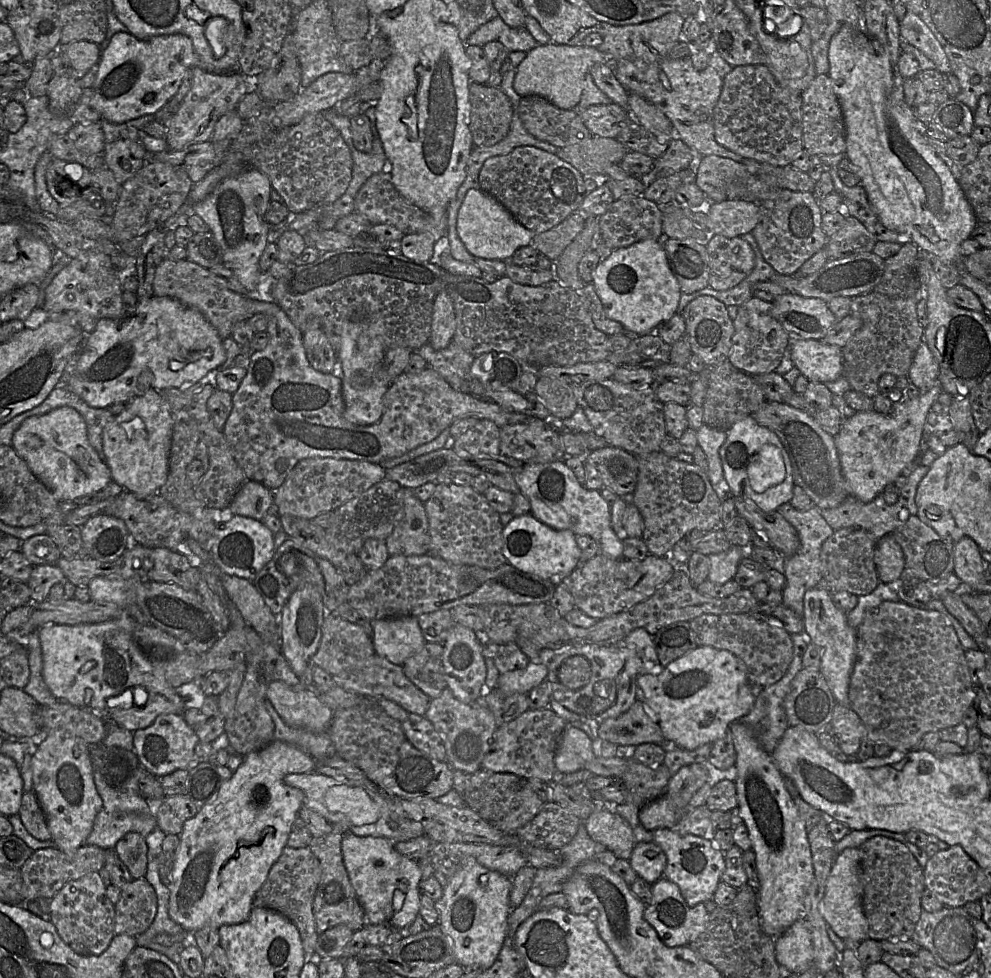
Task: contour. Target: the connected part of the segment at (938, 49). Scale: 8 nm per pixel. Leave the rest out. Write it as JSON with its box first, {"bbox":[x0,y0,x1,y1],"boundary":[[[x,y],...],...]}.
{"bbox":[899,11,951,75],"boundary":[[[907,11],[899,22],[902,41],[918,48],[936,65],[936,70],[946,75],[951,66],[943,47],[928,26],[914,13]]]}

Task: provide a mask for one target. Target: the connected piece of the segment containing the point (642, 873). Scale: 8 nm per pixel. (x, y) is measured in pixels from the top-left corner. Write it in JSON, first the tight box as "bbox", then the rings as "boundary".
{"bbox":[628,842,667,884],"boundary":[[[654,842],[637,843],[628,861],[638,877],[650,884],[663,878],[667,864],[665,853]]]}

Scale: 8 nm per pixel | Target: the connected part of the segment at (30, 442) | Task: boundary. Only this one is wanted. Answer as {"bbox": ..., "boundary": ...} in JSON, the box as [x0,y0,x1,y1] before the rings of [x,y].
{"bbox":[12,406,112,502],"boundary":[[[64,406],[24,420],[12,437],[12,448],[59,502],[75,501],[106,487],[112,476],[88,440],[84,418]]]}

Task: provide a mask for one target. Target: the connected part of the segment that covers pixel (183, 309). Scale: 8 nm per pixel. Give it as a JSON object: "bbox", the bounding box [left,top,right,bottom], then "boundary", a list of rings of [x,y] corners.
{"bbox":[66,297,226,408],"boundary":[[[170,297],[140,298],[133,309],[120,319],[102,318],[90,334],[85,335],[77,366],[66,385],[89,406],[108,408],[112,404],[129,403],[147,389],[185,390],[197,385],[209,372],[219,370],[226,359],[224,340],[209,321],[197,310]]]}

